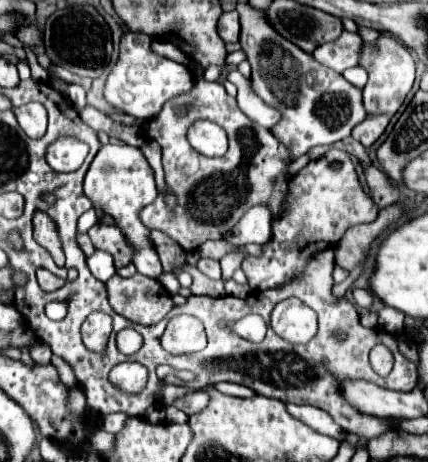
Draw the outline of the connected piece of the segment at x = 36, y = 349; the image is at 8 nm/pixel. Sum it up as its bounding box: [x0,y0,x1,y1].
[29,342,51,366]

